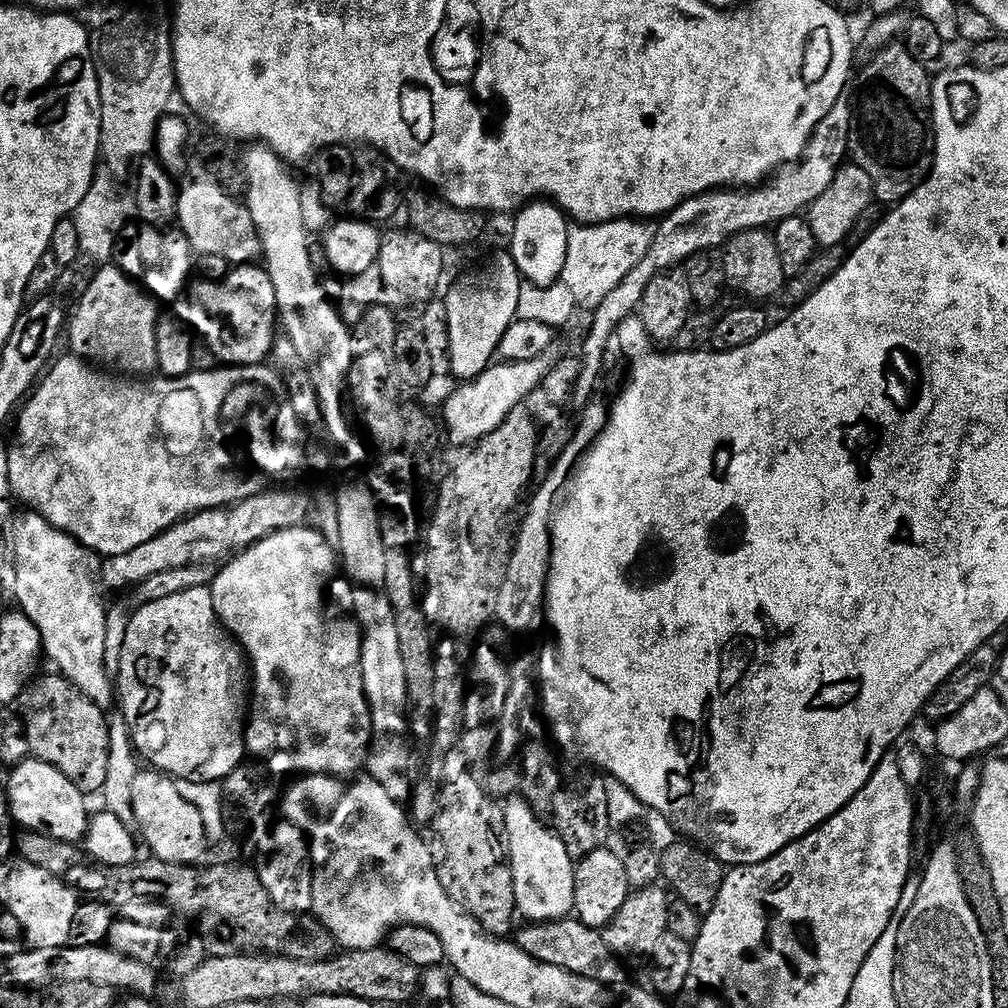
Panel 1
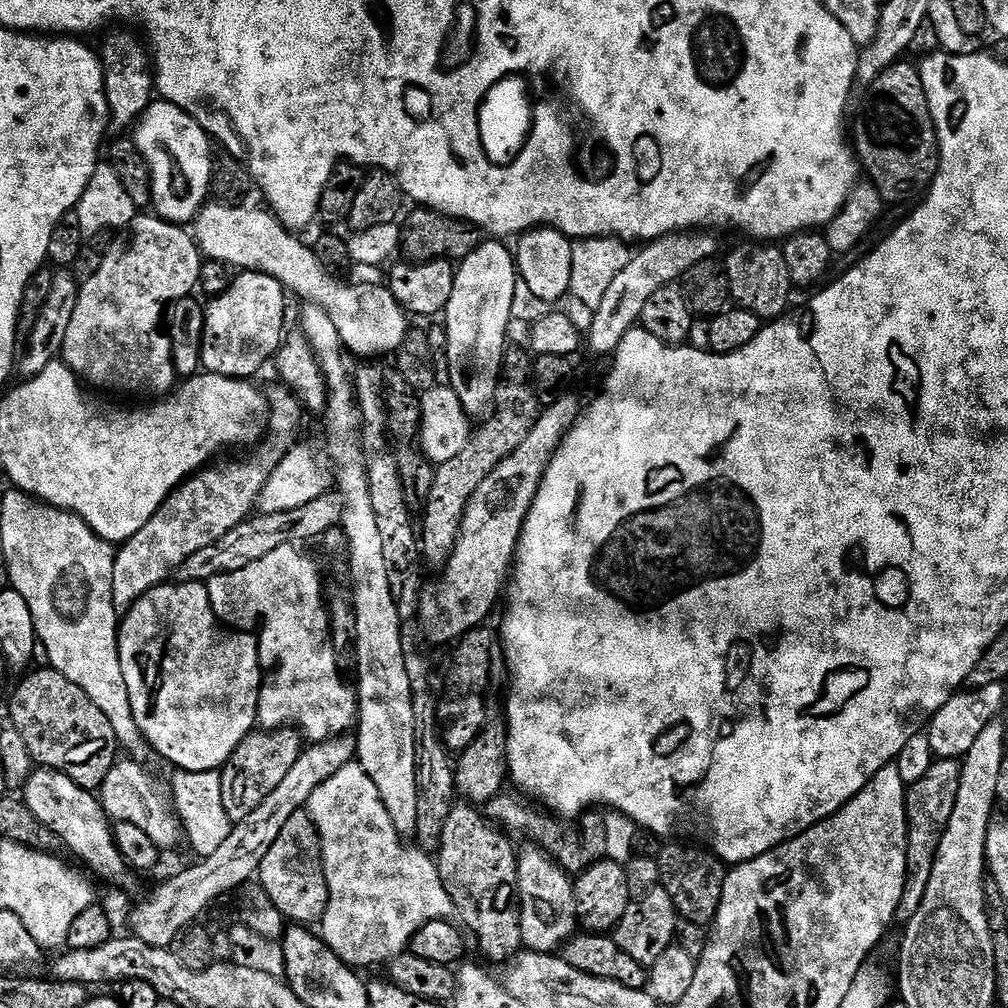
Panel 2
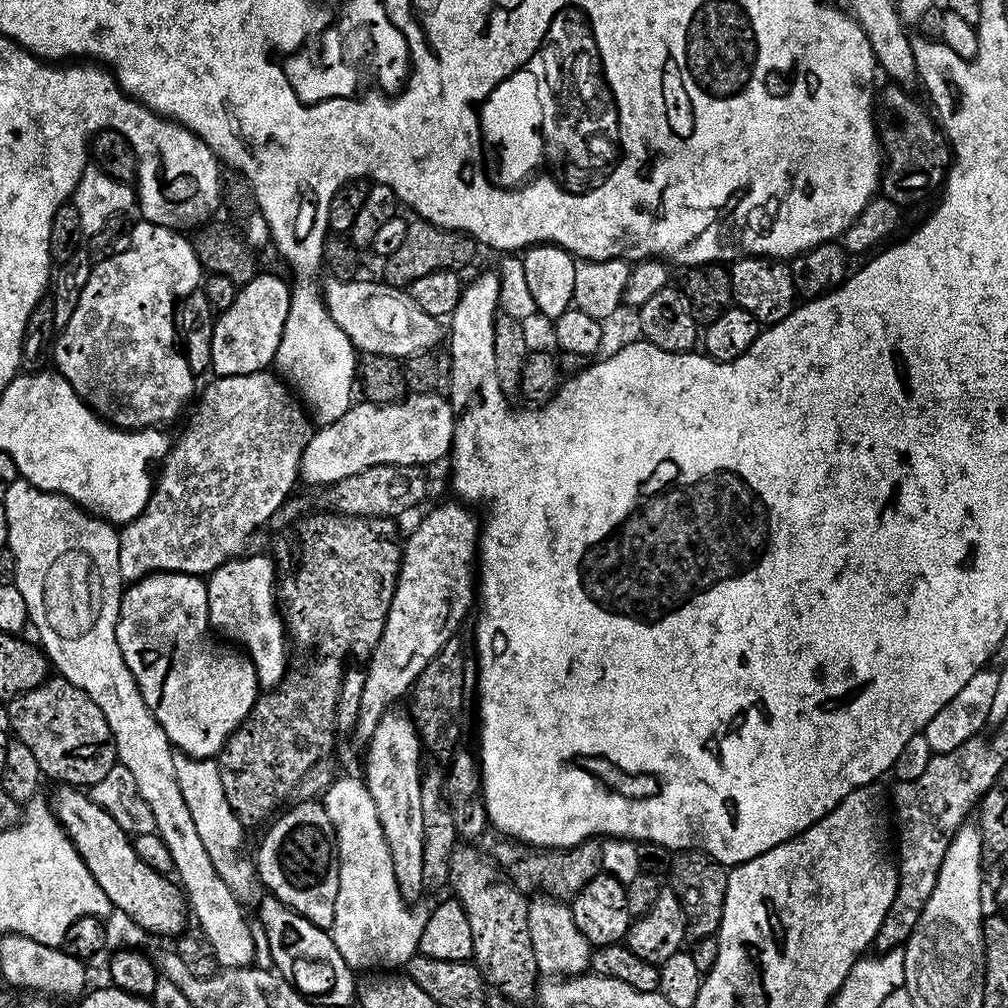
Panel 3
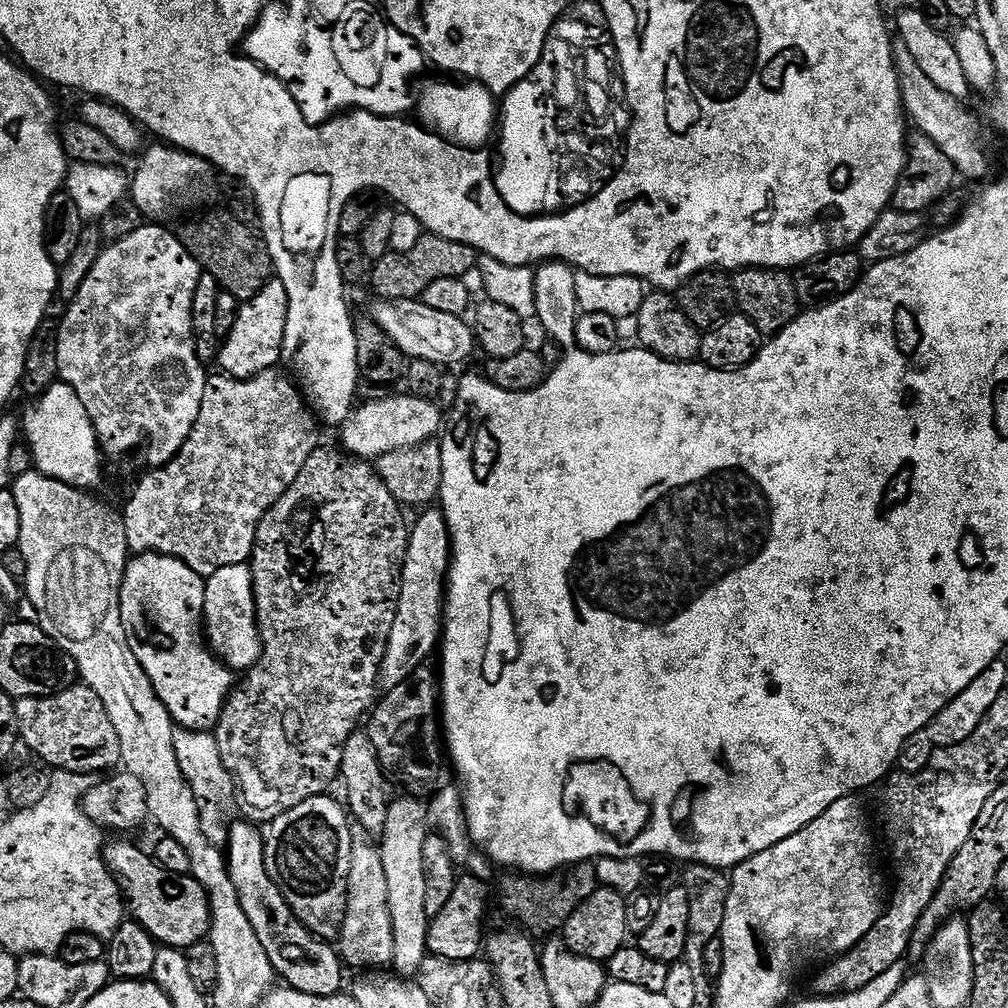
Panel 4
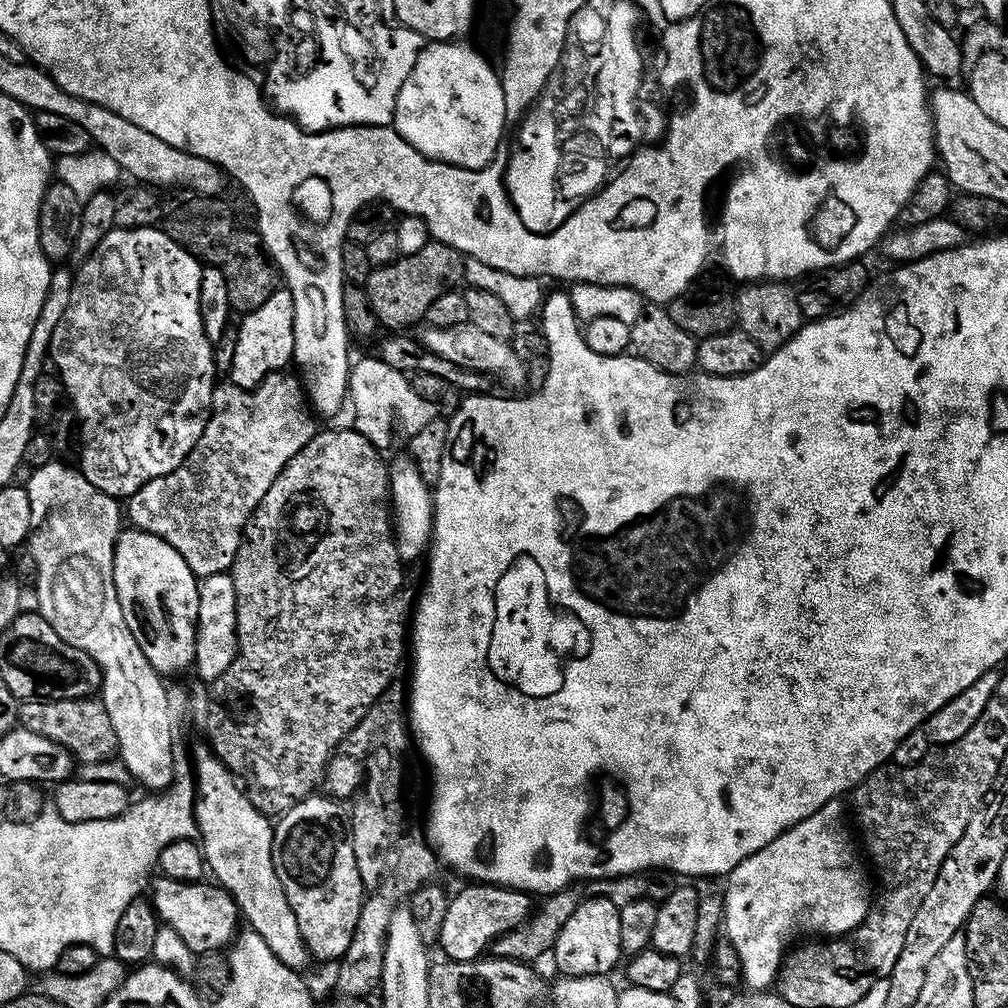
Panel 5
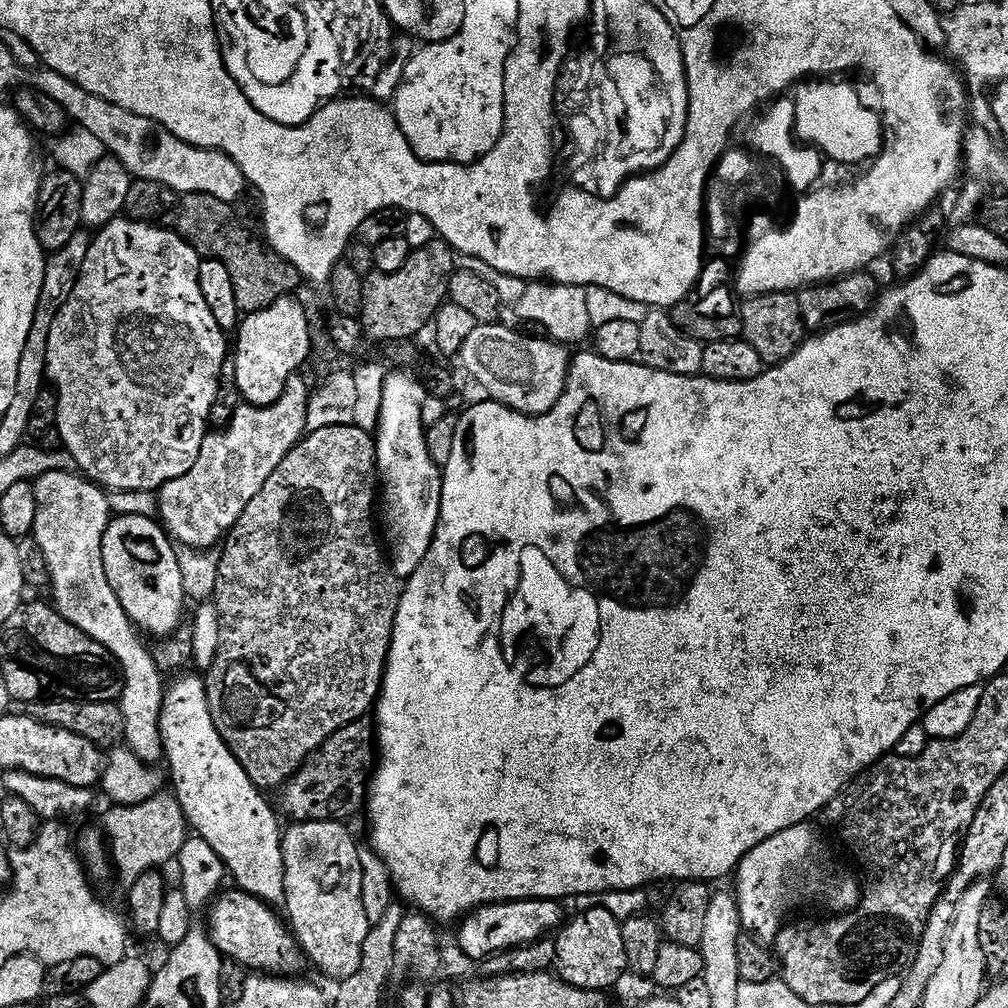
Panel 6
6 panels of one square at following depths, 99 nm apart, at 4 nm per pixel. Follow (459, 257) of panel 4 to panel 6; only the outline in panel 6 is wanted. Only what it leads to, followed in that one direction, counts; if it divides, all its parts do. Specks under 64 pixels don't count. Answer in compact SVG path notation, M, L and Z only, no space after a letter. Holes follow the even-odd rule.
M439 238L426 243L426 246L412 249L410 258L406 258L406 266L402 270L394 270L394 274L382 274L375 271L364 281L364 309L359 314L360 327L365 337L372 340L396 340L392 342L408 342L424 327L431 325L436 319L436 313L444 307L448 300L450 278L456 273L457 253L446 241Z

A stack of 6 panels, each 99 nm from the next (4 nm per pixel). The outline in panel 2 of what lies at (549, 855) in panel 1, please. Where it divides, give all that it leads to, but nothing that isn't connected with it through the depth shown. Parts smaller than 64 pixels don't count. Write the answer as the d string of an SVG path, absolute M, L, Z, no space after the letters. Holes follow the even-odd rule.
M528 846L525 852L521 851L516 869L520 891L523 947L529 952L555 953L578 932L573 877L539 846Z

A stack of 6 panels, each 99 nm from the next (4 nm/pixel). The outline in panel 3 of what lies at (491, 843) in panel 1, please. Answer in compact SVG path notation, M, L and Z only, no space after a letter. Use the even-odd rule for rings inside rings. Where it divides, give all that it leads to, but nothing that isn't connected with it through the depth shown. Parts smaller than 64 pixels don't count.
M476 846L457 847L450 862L450 888L456 891L453 892L455 899L460 901L460 905L464 907L470 918L470 934L474 938L472 955L481 976L491 987L493 984L510 1003L528 1004L531 1000L533 1003L537 999L538 985L541 983L542 976L538 958L534 958L534 946L530 938L529 897L515 884L509 882L504 873Z

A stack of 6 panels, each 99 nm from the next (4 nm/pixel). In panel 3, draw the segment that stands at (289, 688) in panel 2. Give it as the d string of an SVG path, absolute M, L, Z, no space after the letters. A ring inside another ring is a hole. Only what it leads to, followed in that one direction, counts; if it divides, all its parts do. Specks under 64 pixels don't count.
M250 556L229 560L207 577L210 618L213 629L221 637L229 636L224 638L239 646L252 659L261 689L275 690L290 671L287 664L290 640L278 607L278 577L273 557Z

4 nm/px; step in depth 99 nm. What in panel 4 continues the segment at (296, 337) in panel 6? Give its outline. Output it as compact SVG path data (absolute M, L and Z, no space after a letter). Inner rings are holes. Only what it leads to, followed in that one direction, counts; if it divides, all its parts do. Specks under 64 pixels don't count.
M273 278L254 299L241 303L239 308L240 313L237 314L228 337L223 337L220 345L218 364L219 367L224 367L221 369L227 375L234 376L237 380L247 380L249 376L275 369L281 363L288 317L286 286L282 286L280 279Z

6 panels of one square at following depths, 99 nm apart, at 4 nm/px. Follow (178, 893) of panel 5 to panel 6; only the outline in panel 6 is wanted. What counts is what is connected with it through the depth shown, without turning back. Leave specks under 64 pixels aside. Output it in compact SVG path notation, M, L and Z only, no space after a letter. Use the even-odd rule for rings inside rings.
M239 890L221 891L213 899L210 905L212 917L206 923L207 931L210 933L212 941L216 943L216 948L220 951L221 957L229 961L241 964L245 970L251 970L256 974L271 974L281 978L296 978L301 975L304 964L306 968L306 957L303 950L300 949L300 943L292 935L292 929L282 919L275 907L271 904L264 903L257 896L251 896L248 892Z

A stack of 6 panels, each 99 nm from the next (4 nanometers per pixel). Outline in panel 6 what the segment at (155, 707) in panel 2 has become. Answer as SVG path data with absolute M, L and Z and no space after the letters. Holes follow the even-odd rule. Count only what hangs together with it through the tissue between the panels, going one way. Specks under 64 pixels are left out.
M134 515L109 519L108 529L102 538L102 562L106 566L106 578L114 594L118 594L118 602L122 602L124 612L141 633L149 632L155 638L168 638L179 629L176 627L184 616L186 605L182 570L179 569L177 549L169 533L153 517Z

